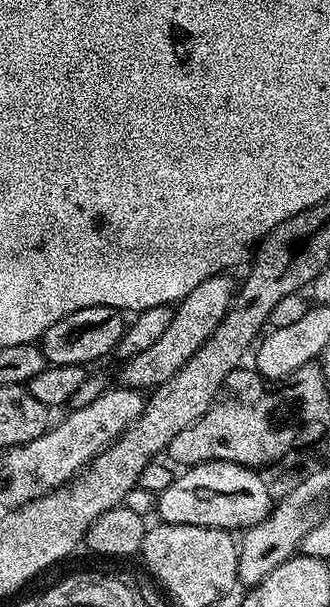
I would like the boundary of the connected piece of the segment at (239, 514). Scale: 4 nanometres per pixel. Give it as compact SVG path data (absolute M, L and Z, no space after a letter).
M210 461L191 466L173 477L170 486L157 495L156 514L161 521L168 523L193 524L195 527L212 527L229 532L235 531L234 528L248 529L268 518L274 505L274 497L272 498L267 484L259 474L259 471L251 467L230 461Z

